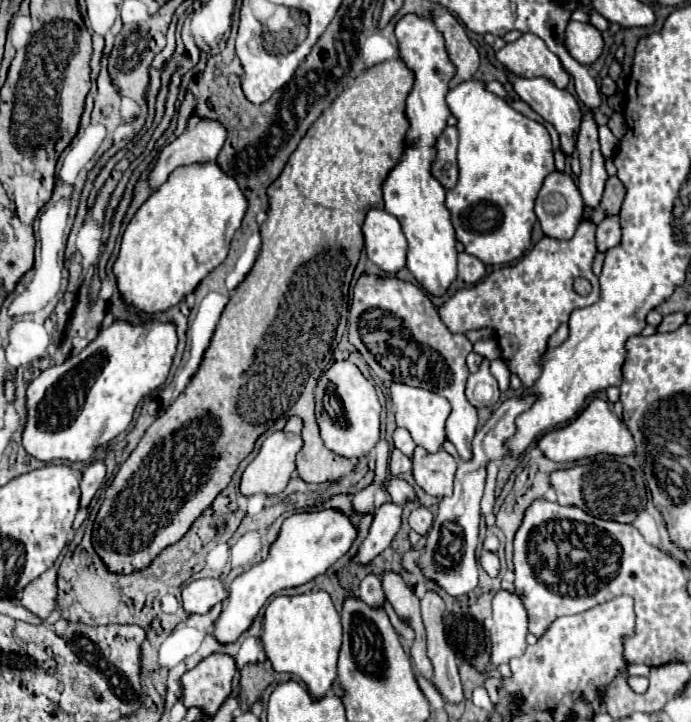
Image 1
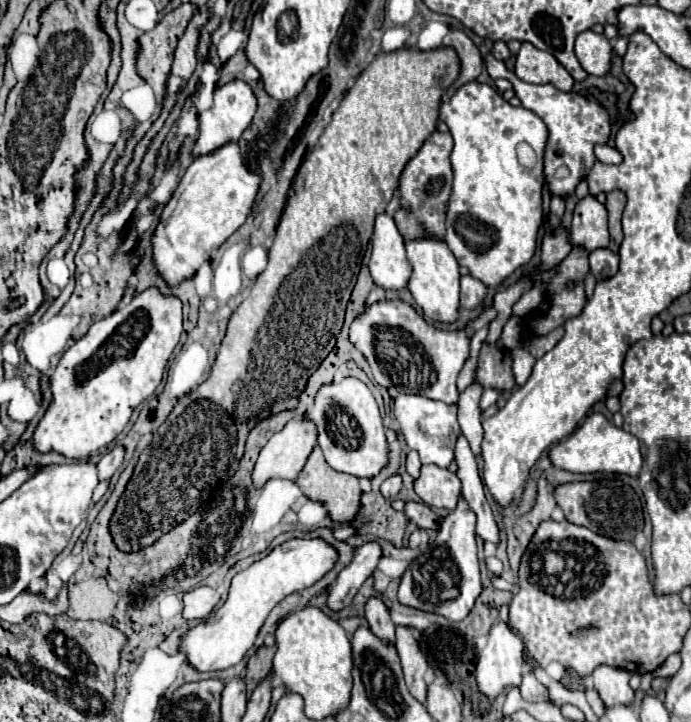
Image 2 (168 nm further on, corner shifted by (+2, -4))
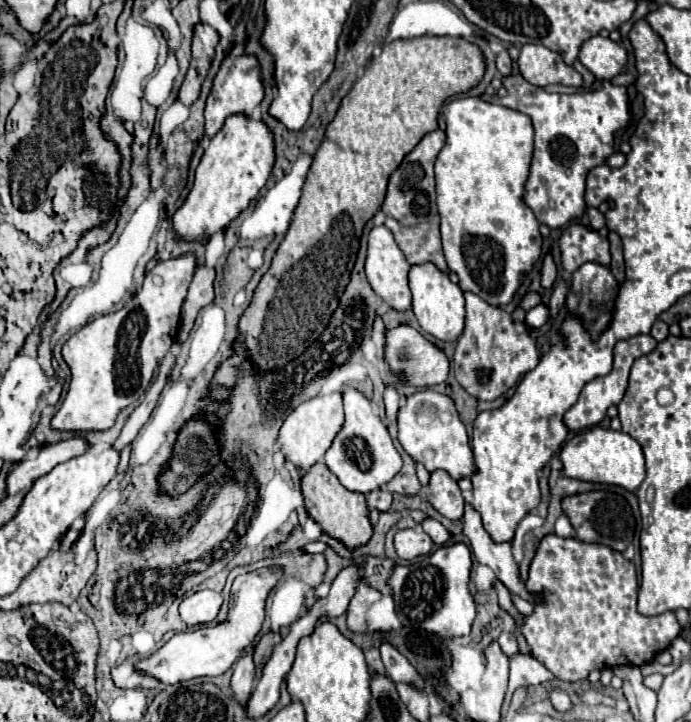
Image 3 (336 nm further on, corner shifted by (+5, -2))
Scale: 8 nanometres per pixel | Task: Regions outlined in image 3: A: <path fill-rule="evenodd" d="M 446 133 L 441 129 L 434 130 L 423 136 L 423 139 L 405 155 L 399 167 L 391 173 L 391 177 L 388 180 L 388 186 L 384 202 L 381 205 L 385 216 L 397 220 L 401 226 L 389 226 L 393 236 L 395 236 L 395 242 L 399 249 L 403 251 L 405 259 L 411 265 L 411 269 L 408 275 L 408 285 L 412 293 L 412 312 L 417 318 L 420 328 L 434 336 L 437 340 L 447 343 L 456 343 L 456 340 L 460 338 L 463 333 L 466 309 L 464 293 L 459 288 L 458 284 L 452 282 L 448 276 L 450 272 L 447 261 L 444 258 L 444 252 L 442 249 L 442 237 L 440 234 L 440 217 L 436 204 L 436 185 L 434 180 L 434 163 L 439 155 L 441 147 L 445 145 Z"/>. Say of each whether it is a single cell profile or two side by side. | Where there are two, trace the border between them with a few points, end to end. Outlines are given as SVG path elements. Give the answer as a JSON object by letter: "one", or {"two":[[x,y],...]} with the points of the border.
{"A":{"two":[[411,265],[429,262],[447,273]]}}

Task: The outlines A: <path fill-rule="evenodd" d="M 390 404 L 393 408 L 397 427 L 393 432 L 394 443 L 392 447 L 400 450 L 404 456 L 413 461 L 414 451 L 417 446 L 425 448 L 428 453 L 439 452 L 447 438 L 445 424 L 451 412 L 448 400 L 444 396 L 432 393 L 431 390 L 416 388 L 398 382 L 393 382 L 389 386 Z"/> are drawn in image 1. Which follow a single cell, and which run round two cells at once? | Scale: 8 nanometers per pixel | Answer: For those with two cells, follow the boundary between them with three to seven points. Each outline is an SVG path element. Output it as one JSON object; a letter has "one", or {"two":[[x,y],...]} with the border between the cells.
{"A":{"two":[[397,427],[403,427],[417,445]]}}

